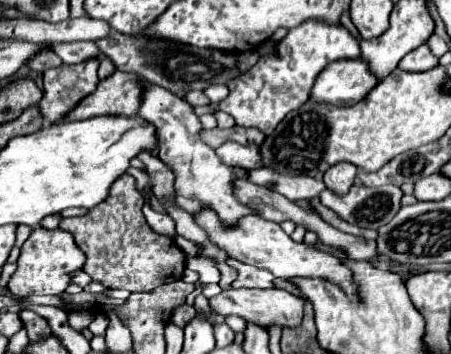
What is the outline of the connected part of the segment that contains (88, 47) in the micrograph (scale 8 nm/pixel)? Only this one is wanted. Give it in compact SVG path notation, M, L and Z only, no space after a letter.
M50 44L52 52L56 52L64 64L78 64L88 58L102 56L102 52L96 48L96 44Z

